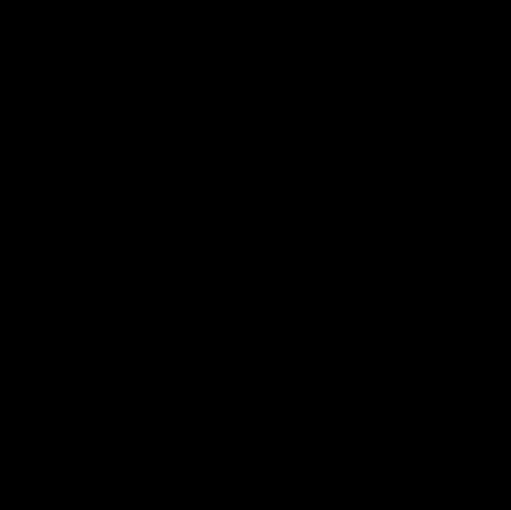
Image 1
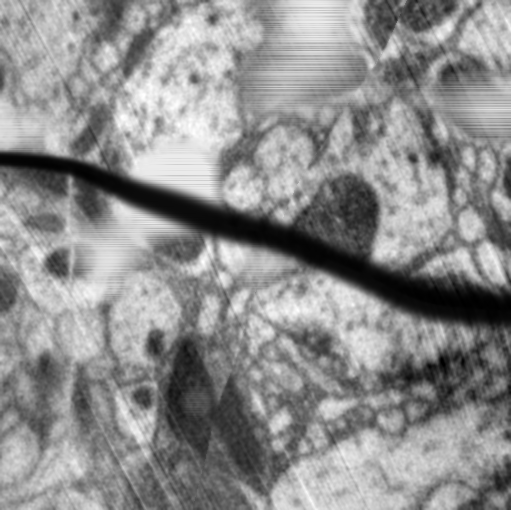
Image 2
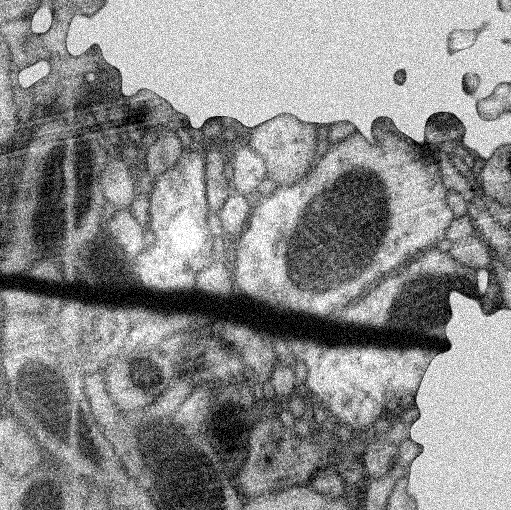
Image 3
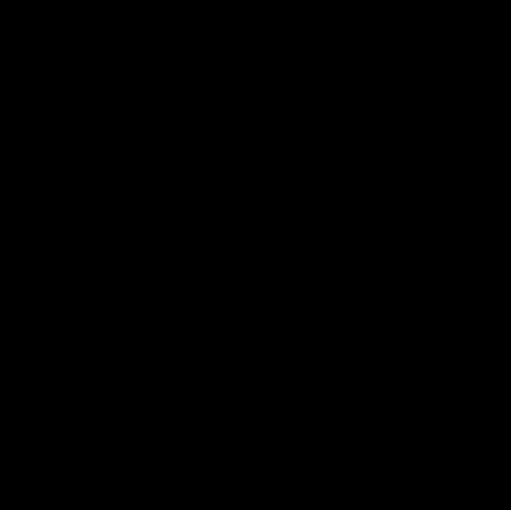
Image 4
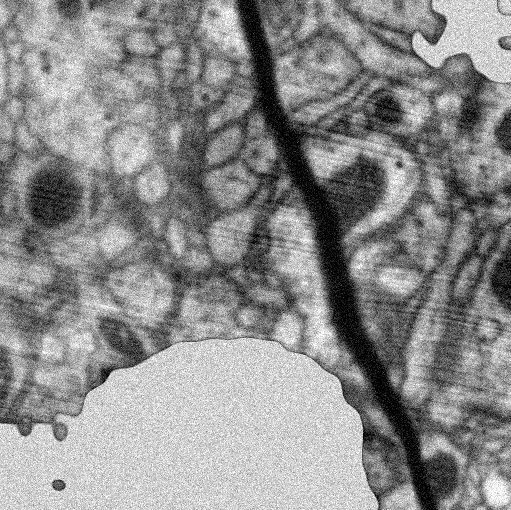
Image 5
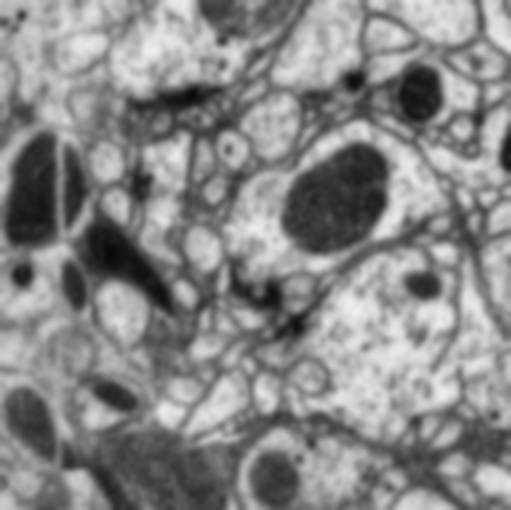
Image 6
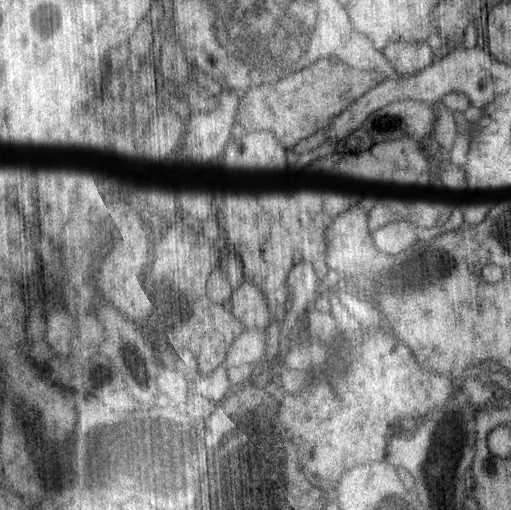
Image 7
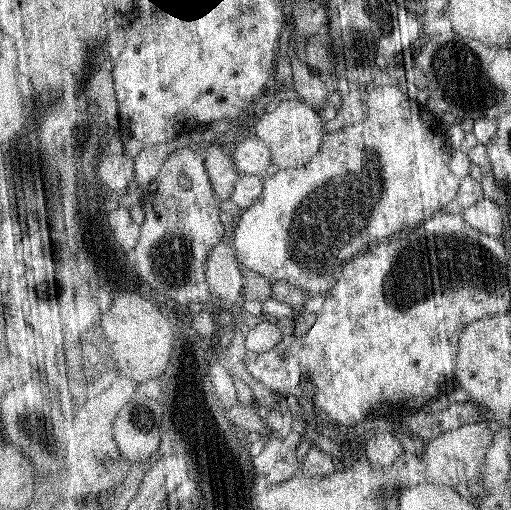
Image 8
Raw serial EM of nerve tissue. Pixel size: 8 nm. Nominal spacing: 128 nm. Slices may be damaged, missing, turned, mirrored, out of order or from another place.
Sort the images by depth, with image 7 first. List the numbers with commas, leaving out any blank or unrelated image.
7, 5, 6, 3, 8, 2

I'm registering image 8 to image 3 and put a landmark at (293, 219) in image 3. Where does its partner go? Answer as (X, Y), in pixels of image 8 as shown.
(294, 201)

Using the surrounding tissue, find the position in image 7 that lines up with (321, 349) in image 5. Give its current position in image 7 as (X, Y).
(280, 322)

